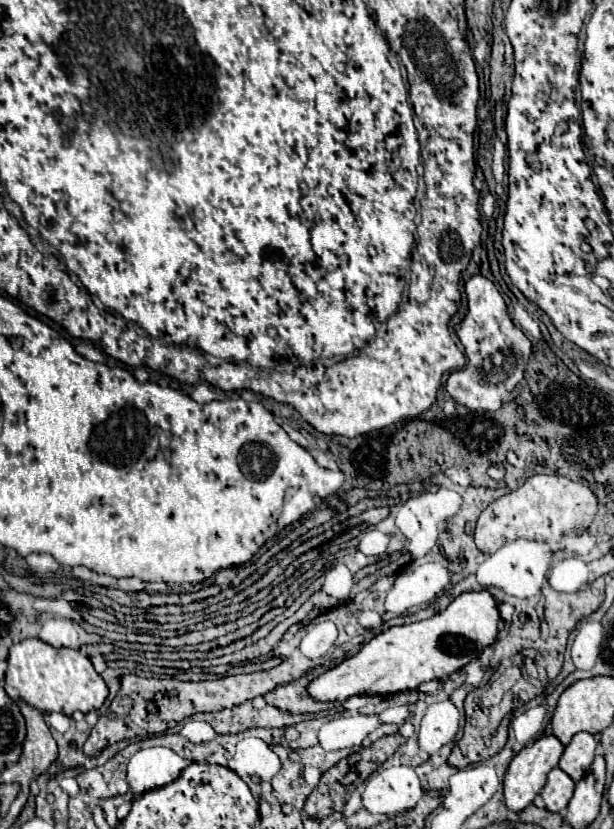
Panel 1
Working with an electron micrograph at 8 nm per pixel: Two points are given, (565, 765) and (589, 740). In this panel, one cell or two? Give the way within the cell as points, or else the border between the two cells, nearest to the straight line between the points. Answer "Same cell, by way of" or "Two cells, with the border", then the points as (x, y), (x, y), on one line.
Same cell, by way of (575, 749)

